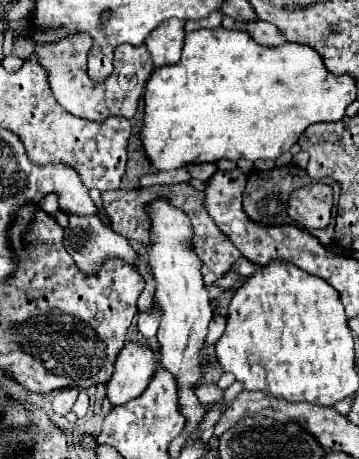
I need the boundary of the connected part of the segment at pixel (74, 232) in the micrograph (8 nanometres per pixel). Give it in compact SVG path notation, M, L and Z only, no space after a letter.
M69 216L69 224L63 228L63 244L81 272L97 272L107 258L121 258L135 268L137 252L131 248L127 238L113 232L113 228L103 224L99 216Z

